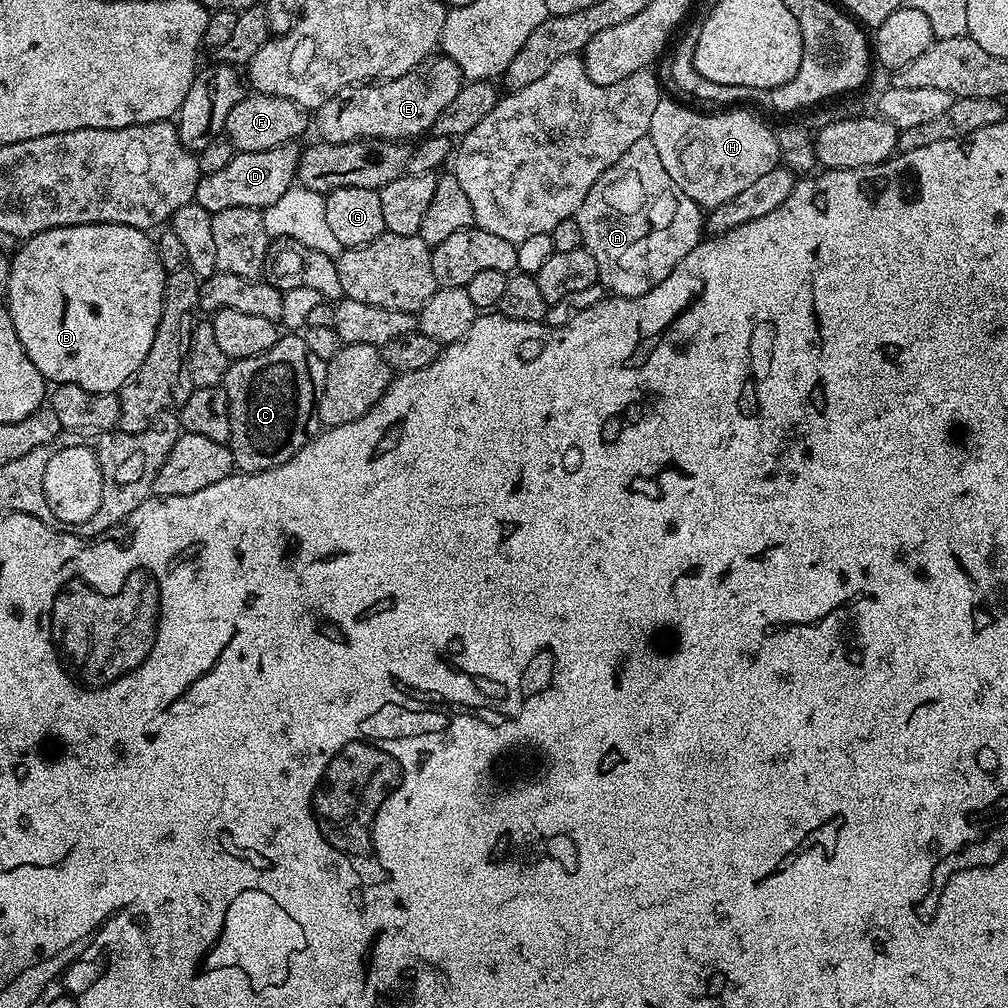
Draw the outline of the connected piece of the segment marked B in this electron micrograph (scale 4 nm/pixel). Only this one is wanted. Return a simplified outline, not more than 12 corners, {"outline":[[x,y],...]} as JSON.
{"outline":[[143,228],[27,237],[6,307],[45,381],[119,393],[168,273]]}

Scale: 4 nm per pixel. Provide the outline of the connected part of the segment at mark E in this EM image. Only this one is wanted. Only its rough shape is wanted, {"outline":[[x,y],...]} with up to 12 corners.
{"outline":[[426,57],[314,112],[326,144],[423,137],[465,83]]}

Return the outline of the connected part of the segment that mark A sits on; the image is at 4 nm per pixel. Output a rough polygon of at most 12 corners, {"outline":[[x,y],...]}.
{"outline":[[654,142],[594,182],[575,218],[599,283],[641,296],[706,216]]}

